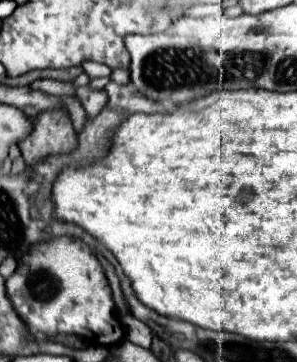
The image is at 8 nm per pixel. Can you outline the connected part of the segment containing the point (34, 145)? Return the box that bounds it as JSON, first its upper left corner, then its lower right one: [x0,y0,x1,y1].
[18,108,76,164]

